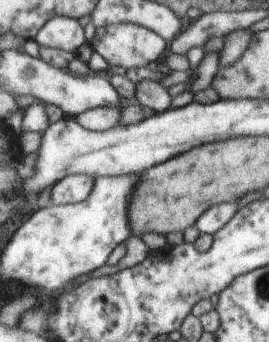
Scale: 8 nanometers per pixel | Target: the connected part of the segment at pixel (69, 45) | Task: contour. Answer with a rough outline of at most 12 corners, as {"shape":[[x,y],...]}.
{"shape":[[56,16],[39,29],[41,46],[76,54],[87,41],[76,18]]}

